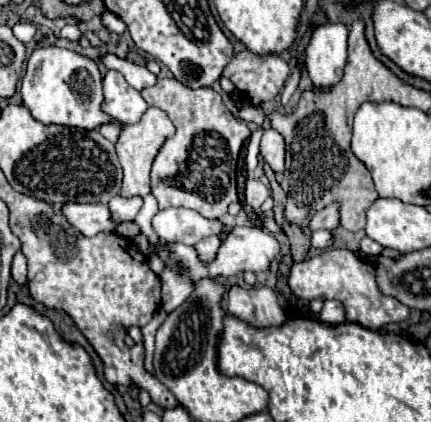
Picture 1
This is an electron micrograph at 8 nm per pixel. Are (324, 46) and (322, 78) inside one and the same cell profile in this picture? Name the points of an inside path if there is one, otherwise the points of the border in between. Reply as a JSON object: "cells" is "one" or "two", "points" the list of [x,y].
{"cells":"one","points":[[323,63]]}

